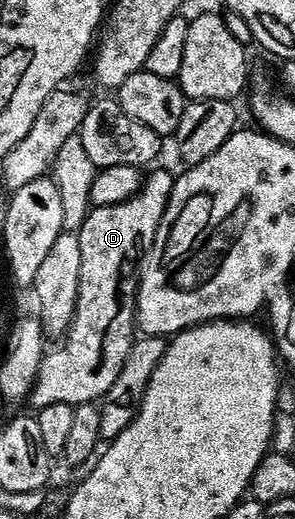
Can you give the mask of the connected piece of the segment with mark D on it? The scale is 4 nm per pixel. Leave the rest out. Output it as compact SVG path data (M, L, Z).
M154 172L145 177L142 188L130 200L107 208L94 208L86 217L76 235L80 244L80 274L78 304L74 321L70 325L67 348L47 351L42 357L42 368L34 381L29 403L41 410L57 404L92 404L101 401L120 378L120 367L98 368L102 364L102 351L106 348L106 335L114 328L122 312L118 291L122 288L122 271L134 255L145 254L156 243L156 233L162 224L170 195L174 189L175 173Z

